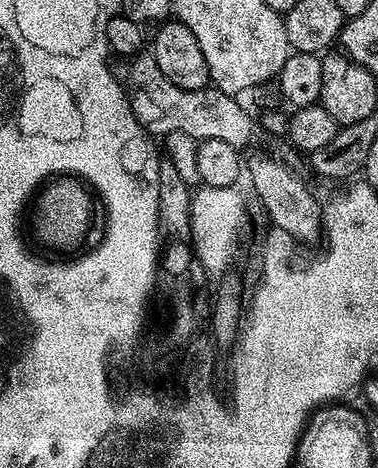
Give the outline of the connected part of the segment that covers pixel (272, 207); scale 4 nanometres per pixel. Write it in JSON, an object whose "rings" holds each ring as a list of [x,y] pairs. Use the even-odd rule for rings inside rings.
{"rings":[[[256,155],[247,160],[246,169],[248,177],[252,179],[252,187],[266,211],[270,225],[275,229],[284,231],[299,244],[314,245],[324,233],[322,223],[323,206],[318,201],[305,181],[284,162],[268,155]]]}

